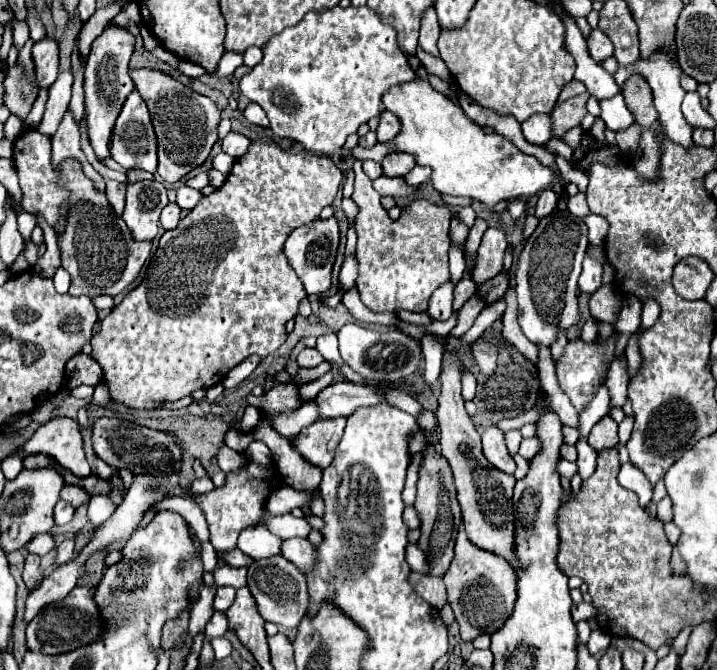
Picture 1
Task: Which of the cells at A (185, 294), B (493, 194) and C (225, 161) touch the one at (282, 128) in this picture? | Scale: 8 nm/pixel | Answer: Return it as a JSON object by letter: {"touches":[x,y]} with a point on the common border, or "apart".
{"A":{"touches":[316,153]},"B":{"touches":[393,86]},"C":"apart"}

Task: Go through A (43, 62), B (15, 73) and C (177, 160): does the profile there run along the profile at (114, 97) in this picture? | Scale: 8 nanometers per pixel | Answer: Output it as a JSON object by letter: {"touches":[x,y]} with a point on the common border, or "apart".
{"A":"apart","B":"apart","C":{"touches":[131,78]}}

